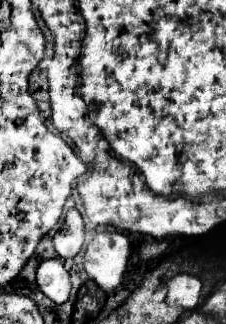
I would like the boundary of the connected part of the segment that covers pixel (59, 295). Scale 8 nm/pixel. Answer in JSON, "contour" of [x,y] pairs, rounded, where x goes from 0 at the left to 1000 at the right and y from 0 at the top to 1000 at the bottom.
{"contour":[[[235,796],[181,809],[164,833],[164,877],[181,901],[243,938],[279,938],[305,926],[314,870],[305,870],[305,840],[279,821],[279,802]]]}

